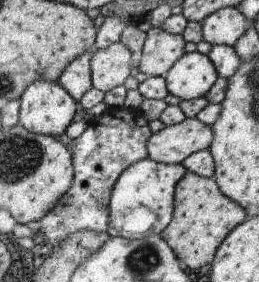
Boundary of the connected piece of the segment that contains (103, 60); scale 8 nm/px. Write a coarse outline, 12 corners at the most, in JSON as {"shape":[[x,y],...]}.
{"shape":[[119,41],[95,50],[93,86],[104,93],[123,85],[131,52]]}

